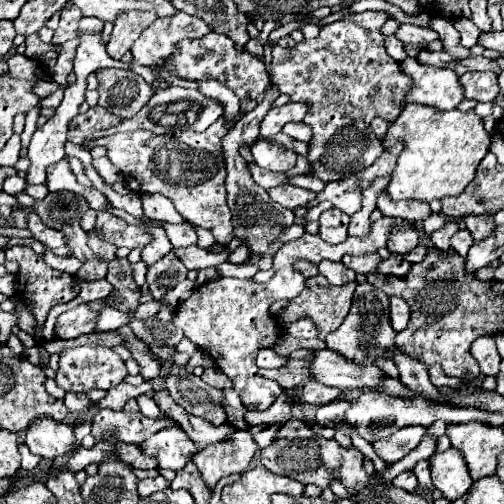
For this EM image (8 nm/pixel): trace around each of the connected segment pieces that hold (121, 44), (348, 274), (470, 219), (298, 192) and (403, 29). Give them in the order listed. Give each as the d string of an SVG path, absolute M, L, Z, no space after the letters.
M124 12L116 18L114 22L114 30L112 30L112 38L106 46L106 52L110 54L110 58L120 60L130 46L134 44L134 40L140 36L140 32L144 28L148 28L148 24L152 24L156 20L156 12Z
M322 260L318 264L320 268L320 274L324 274L328 278L330 284L336 284L336 286L342 286L342 284L348 284L348 282L354 282L356 280L356 272L346 268L342 262L330 262L330 260Z
M486 212L486 214L480 214L480 216L474 216L474 214L464 216L464 224L470 230L470 234L472 234L474 240L484 240L484 236L492 234L494 218L488 216L488 214L492 214L492 212Z
M284 184L284 186L270 188L268 194L270 194L270 198L274 202L282 204L288 210L296 210L298 206L306 206L310 200L316 198L314 192L304 190L304 188L298 188L298 186L292 186L292 184Z
M400 24L400 28L394 32L394 36L398 36L398 40L402 40L402 42L412 42L412 44L422 44L422 46L426 46L438 38L438 34L432 28L422 28L422 26L414 26L414 24Z

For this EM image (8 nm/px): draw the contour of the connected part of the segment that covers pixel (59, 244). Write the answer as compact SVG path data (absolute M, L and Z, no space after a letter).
M30 214L30 218L28 218L28 230L34 234L36 240L40 240L42 244L46 244L54 254L58 254L58 256L72 256L72 250L66 244L64 232L44 226L42 220L36 214Z

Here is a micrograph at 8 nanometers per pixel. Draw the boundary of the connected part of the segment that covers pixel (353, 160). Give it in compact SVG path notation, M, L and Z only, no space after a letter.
M366 10L362 14L346 14L340 20L324 26L320 36L314 40L304 40L294 48L274 46L272 50L272 86L276 86L282 94L288 94L292 102L308 104L308 116L304 124L308 124L314 132L308 152L308 162L314 168L314 176L322 182L342 180L352 172L364 170L384 152L380 140L370 130L370 120L380 116L384 120L396 120L400 108L404 104L404 94L408 92L412 80L402 72L400 64L390 58L384 50L384 36L380 28L388 20L388 12L384 10Z

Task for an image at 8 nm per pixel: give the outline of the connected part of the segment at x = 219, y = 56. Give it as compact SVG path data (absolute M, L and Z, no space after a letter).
M212 34L212 36L204 36L204 40L184 40L184 44L180 44L180 52L176 52L176 56L172 58L172 64L168 64L168 70L172 74L176 74L178 78L184 80L218 80L222 84L226 84L240 100L244 98L252 98L256 100L260 94L266 92L270 78L266 74L266 66L260 58L248 54L246 50L236 50L232 46L234 42L228 40L222 34Z

